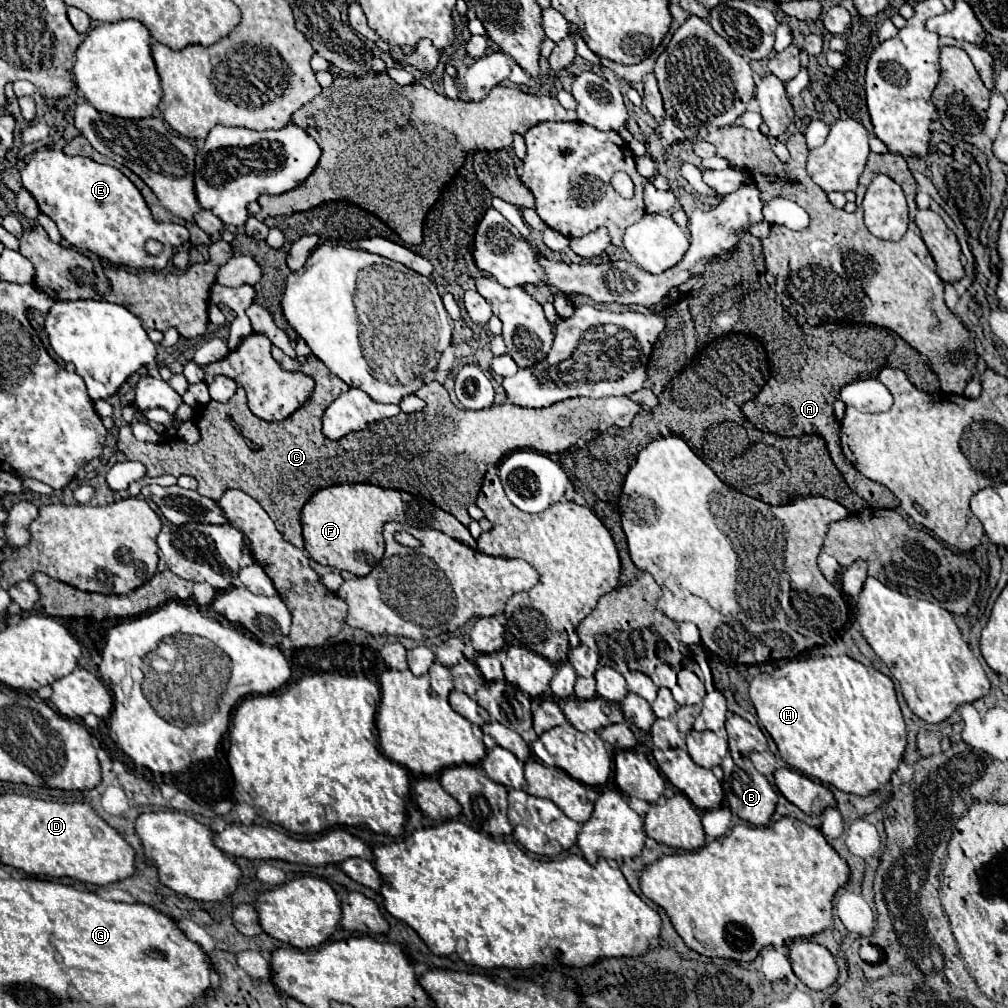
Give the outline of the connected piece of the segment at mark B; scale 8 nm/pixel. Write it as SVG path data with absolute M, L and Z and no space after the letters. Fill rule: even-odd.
M726 756L722 760L722 770L724 770L724 780L722 780L722 788L724 788L724 796L728 800L728 806L732 812L736 812L742 820L754 824L754 826L762 826L768 824L774 810L776 810L776 802L778 802L778 794L776 790L770 786L770 782L754 768L754 764L750 762L750 758L740 756Z

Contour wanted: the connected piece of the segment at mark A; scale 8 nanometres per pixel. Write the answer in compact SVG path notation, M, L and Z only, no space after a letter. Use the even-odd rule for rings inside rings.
M744 232L738 240L738 246L734 248L730 258L716 258L708 264L704 270L706 286L696 298L686 298L676 302L672 314L668 316L666 330L660 334L654 352L650 356L648 364L648 380L652 382L654 394L660 394L664 386L684 370L686 364L692 362L692 356L696 356L698 346L702 348L706 340L696 340L696 328L692 314L704 314L704 312L716 312L716 338L728 334L728 332L748 332L764 344L764 350L768 352L770 362L770 378L762 392L746 402L742 406L744 416L758 428L766 430L770 434L778 436L802 436L802 434L818 434L824 438L826 448L832 456L832 462L844 476L846 484L862 496L872 508L896 508L898 498L882 484L868 480L862 476L842 454L840 448L840 424L834 418L834 402L840 396L840 388L844 384L864 380L864 378L876 378L880 368L900 368L906 372L908 380L924 390L924 392L938 392L938 376L928 368L928 362L922 354L918 354L910 344L906 344L896 332L890 332L886 328L878 328L872 324L860 326L846 326L844 328L844 342L842 332L830 330L830 324L822 326L810 326L804 320L792 316L786 308L784 298L776 298L776 294L770 290L768 282L764 280L764 258L762 258L762 246L760 240L754 238L750 232ZM660 344L666 346L666 352L660 352Z

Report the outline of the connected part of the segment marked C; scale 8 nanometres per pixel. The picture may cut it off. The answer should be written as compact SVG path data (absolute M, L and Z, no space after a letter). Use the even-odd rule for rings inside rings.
M272 346L272 356L280 362L280 366L284 370L302 370L306 374L310 374L316 380L316 390L310 398L310 402L306 406L302 406L300 410L296 410L290 418L280 422L266 422L256 418L246 402L246 394L244 390L236 390L236 394L224 404L224 412L220 410L220 402L210 400L200 414L196 416L196 424L200 428L202 440L198 444L186 444L180 438L168 440L168 442L138 442L130 430L130 426L122 426L118 430L118 448L128 456L128 460L138 460L148 468L148 476L162 476L162 474L172 474L172 476L194 476L198 480L198 494L212 498L212 500L220 500L220 496L228 490L228 486L234 486L242 492L246 492L248 496L252 496L266 512L268 516L274 520L278 532L292 542L296 548L304 548L304 538L302 538L302 526L300 526L300 510L302 506L308 502L308 498L312 494L316 494L322 488L334 486L334 484L348 484L348 482L368 482L368 484L376 484L382 488L394 488L394 490L404 490L410 492L414 496L424 496L426 500L434 502L436 506L440 506L444 512L450 512L454 518L458 518L462 524L470 524L470 516L466 506L476 502L476 496L480 492L482 480L484 480L484 466L486 464L498 464L506 454L520 450L520 448L532 448L538 452L546 452L546 454L554 454L554 452L564 452L568 450L572 444L576 444L576 438L590 432L592 426L600 424L600 426L618 426L618 428L628 428L634 420L634 416L642 410L642 404L630 400L628 396L622 398L600 398L600 400L592 400L592 398L570 398L570 400L562 400L556 402L548 408L522 408L518 404L494 404L490 408L484 410L460 410L452 404L448 392L444 390L442 384L438 382L430 382L424 384L416 394L418 398L422 398L426 402L426 408L422 412L416 414L404 414L400 412L394 418L387 418L379 422L369 425L370 430L362 430L362 432L354 432L348 434L344 440L328 440L322 436L322 414L328 408L328 404L332 404L332 400L342 392L348 390L348 386L338 378L332 376L332 372L328 372L328 368L314 358L304 358L304 362L286 356L280 348ZM244 438L248 438L250 442L258 444L258 450L252 450L250 446L246 446Z

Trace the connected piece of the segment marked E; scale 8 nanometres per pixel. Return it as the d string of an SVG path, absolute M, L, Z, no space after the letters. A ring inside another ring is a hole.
M48 148L38 150L22 170L22 184L36 198L40 212L48 214L56 222L64 240L68 240L78 250L90 250L116 264L126 264L132 268L146 268L146 270L162 270L172 258L174 248L184 244L190 236L186 226L154 220L140 190L118 168L108 164L98 164L86 156L68 156L62 150L48 150ZM148 240L162 242L164 250L158 256L150 256L144 248Z

